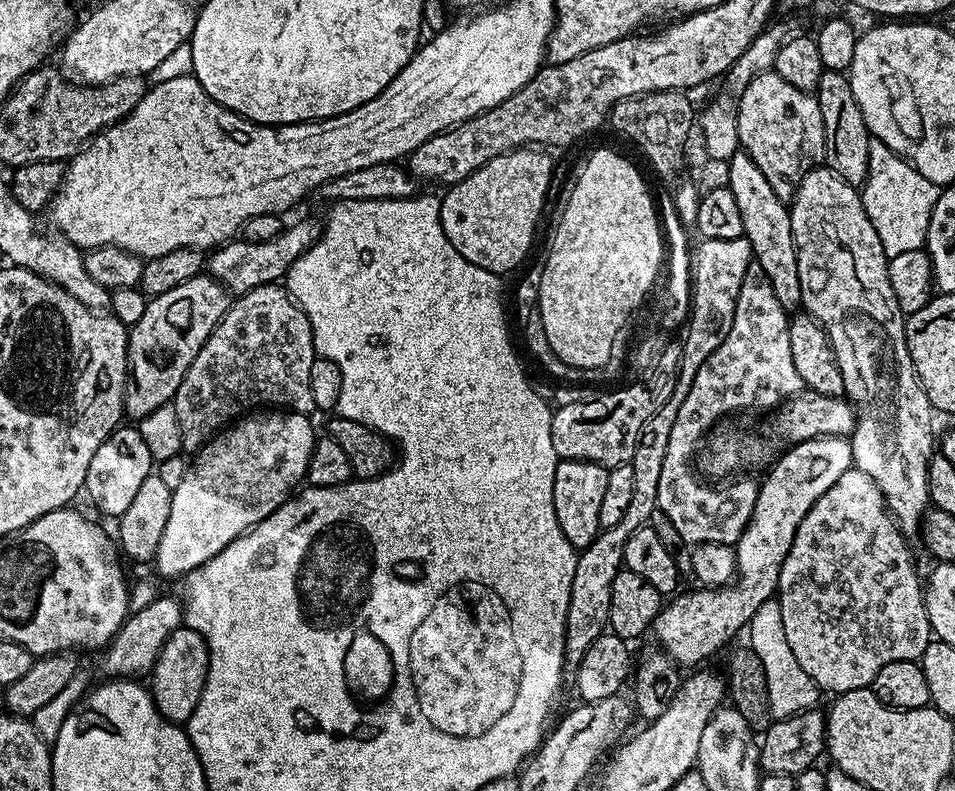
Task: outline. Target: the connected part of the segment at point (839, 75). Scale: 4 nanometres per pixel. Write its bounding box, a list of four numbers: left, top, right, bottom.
[814,71,870,186]

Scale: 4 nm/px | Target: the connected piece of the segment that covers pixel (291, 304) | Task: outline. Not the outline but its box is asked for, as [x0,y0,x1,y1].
[172,283,317,454]

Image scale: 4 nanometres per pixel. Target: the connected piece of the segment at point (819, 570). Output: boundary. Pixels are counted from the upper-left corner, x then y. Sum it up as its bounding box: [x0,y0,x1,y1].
[778,466,933,693]

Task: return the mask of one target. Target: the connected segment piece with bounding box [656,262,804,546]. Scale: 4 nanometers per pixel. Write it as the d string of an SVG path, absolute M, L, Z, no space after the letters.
M753 262L738 290L730 334L726 334L722 346L702 362L702 370L694 374L690 394L686 394L686 402L682 402L666 442L666 459L662 461L662 474L658 478L656 507L670 518L685 545L734 546L754 514L754 502L760 493L755 479L733 479L721 483L724 484L721 488L703 484L692 469L692 455L696 452L696 443L704 435L709 435L708 427L718 423L723 416L731 412L748 412L751 408L776 410L802 391L804 383L798 370L794 370L794 354L790 354L789 319L789 313L774 296L774 286L770 286L766 270Z

